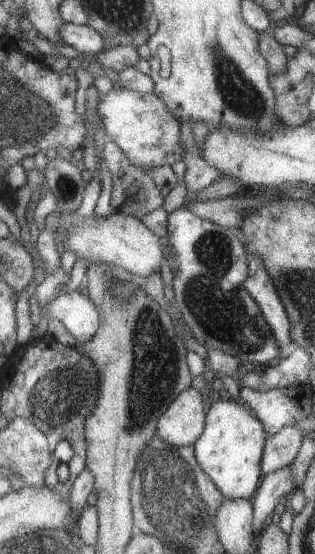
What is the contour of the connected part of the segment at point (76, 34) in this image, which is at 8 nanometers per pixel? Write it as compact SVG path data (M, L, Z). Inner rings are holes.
M63 23L58 29L60 41L66 45L70 45L80 54L94 55L102 52L102 37L88 25L76 25L71 23Z

